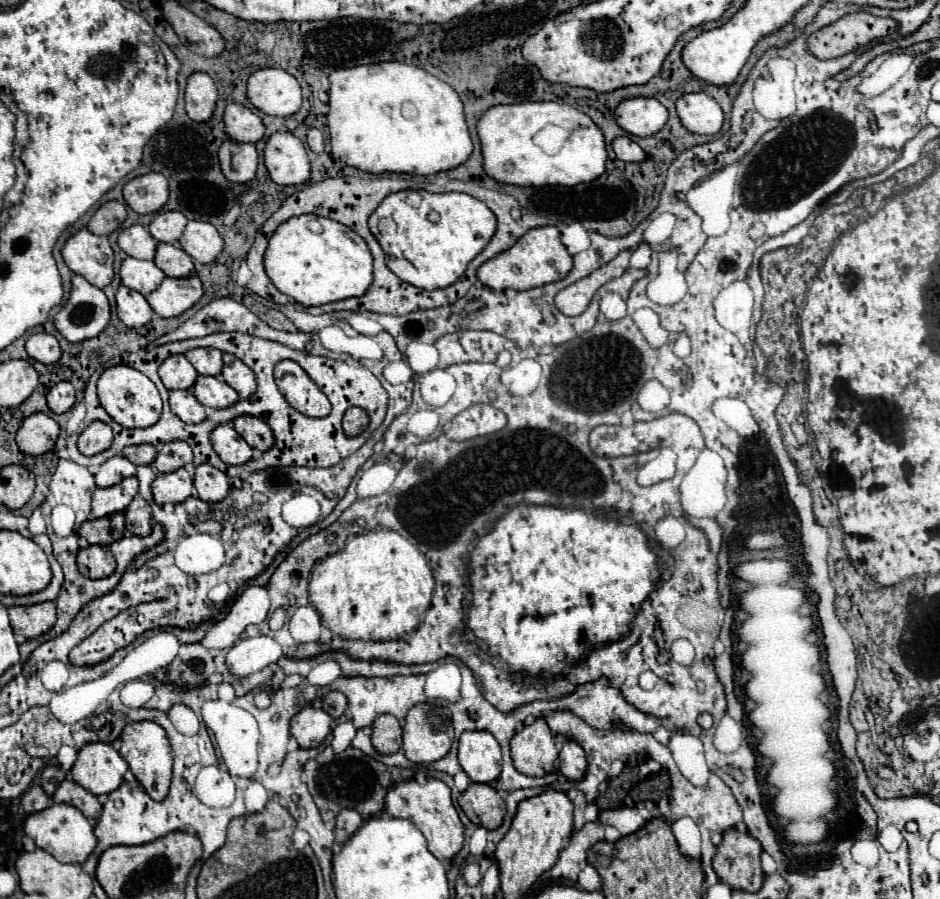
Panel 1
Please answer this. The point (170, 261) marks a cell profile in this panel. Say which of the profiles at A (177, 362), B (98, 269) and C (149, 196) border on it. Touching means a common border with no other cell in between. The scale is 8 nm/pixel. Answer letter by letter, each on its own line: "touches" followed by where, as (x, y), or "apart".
A: apart
B: apart
C: apart

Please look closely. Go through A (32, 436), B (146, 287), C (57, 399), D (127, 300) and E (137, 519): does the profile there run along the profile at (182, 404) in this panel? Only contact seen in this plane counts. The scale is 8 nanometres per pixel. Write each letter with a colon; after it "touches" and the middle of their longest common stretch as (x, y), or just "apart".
A: apart
B: apart
C: apart
D: apart
E: apart

